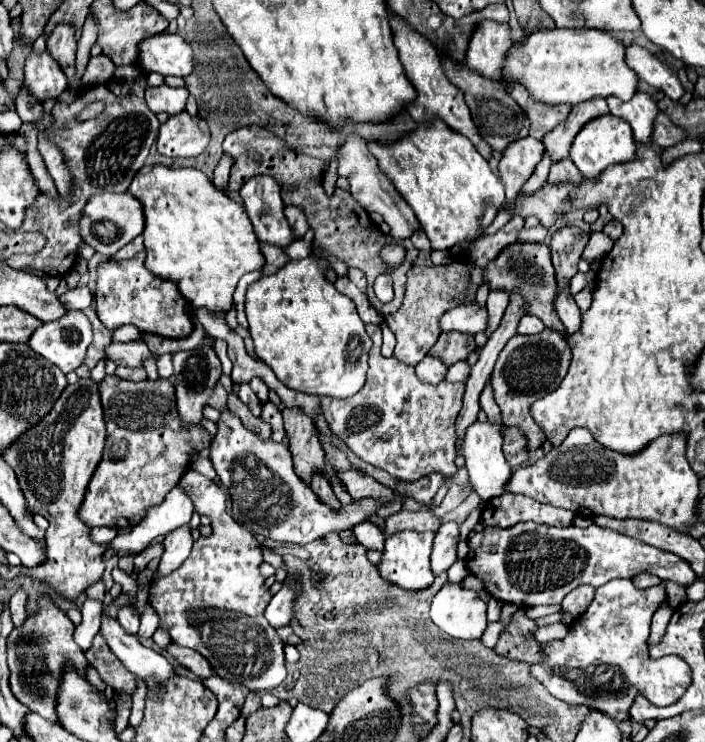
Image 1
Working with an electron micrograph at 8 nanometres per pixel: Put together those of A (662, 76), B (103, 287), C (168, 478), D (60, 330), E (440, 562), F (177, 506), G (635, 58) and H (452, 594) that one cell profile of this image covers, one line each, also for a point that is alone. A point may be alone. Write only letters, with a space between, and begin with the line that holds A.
A G
B
C
D
E
F
H

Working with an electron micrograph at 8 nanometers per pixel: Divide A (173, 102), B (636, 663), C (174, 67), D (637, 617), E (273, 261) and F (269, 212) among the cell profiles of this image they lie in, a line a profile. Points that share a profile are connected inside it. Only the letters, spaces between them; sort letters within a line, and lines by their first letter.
A
B D
C
E
F

